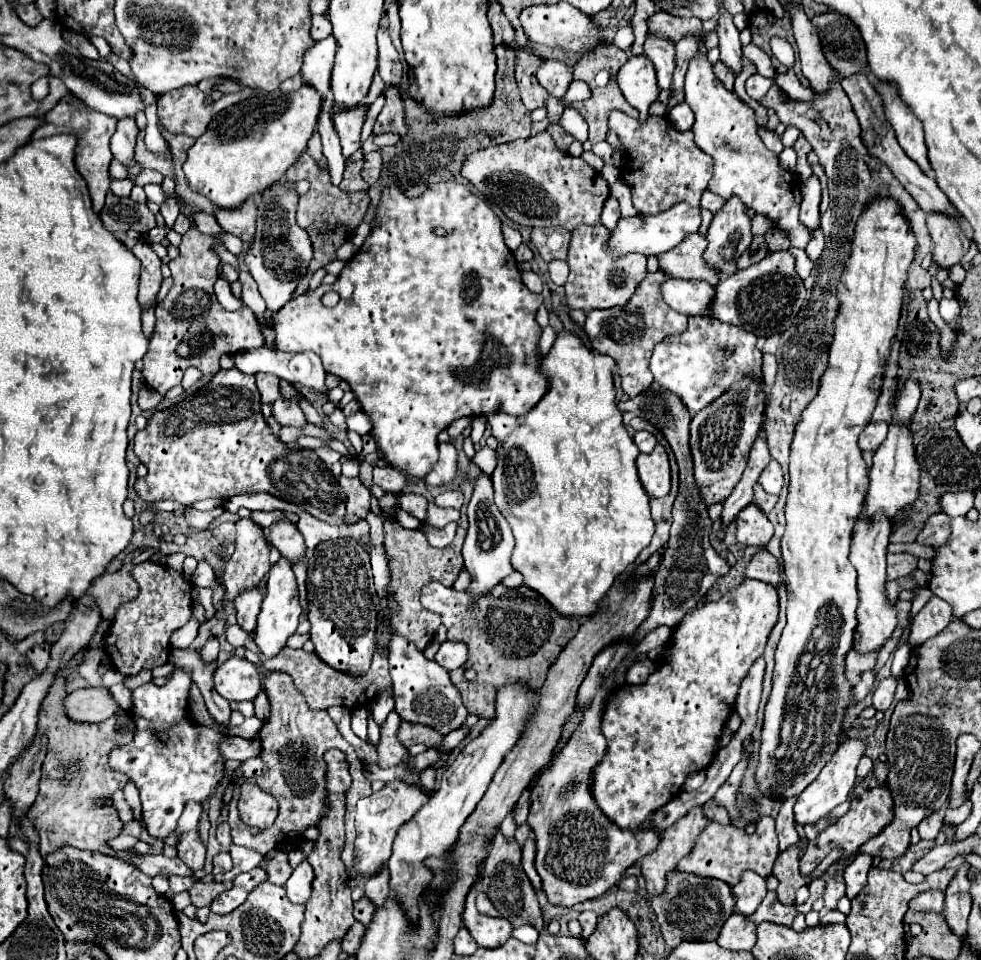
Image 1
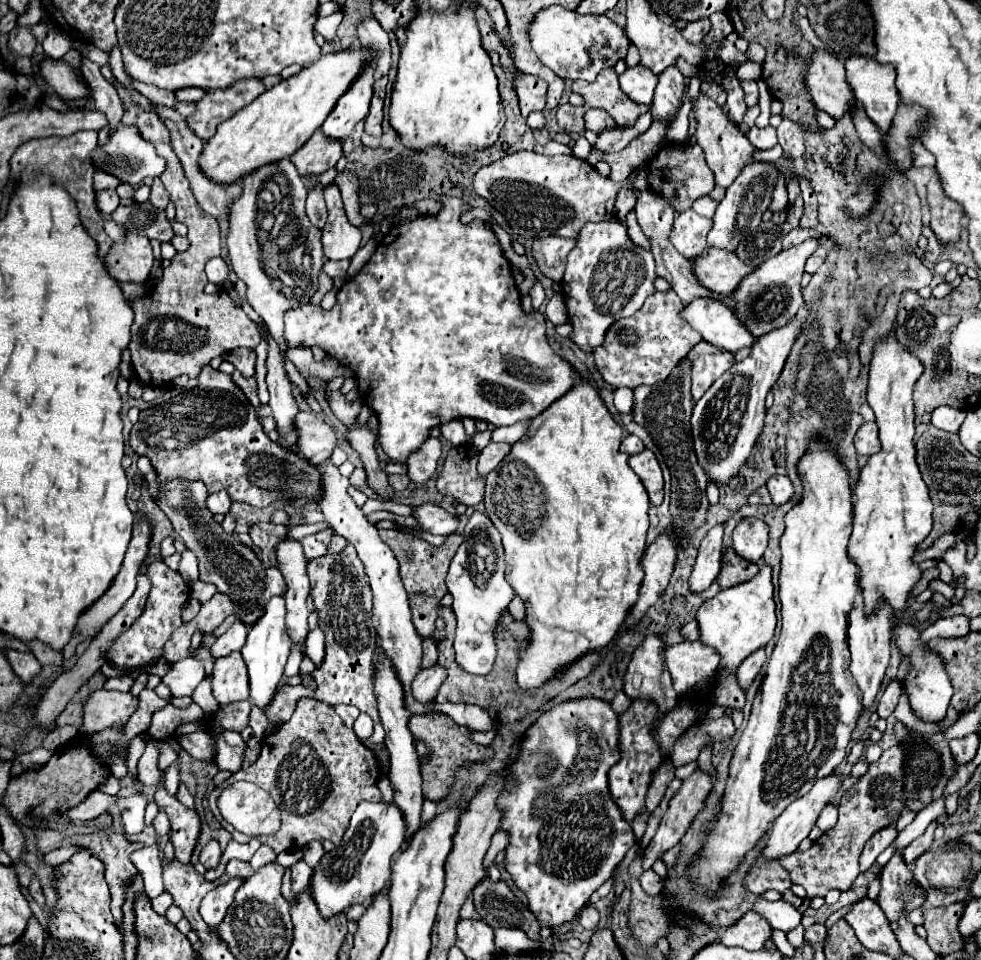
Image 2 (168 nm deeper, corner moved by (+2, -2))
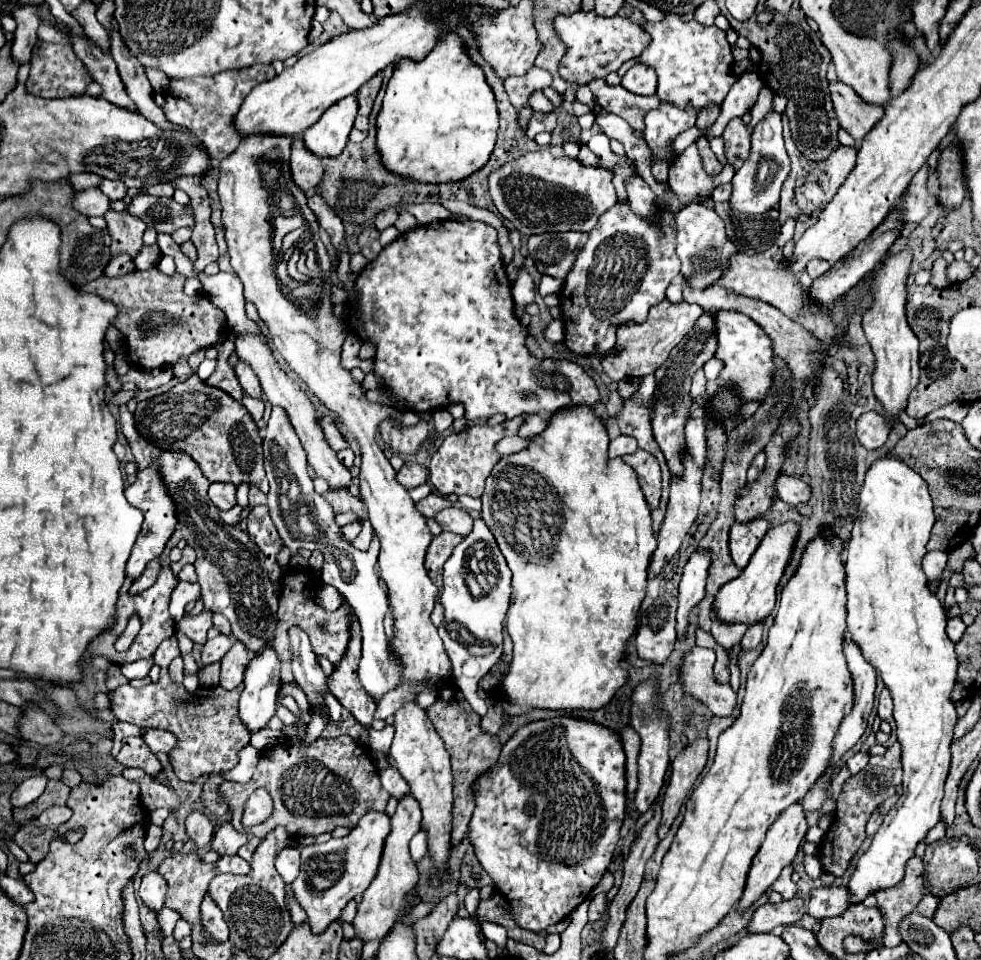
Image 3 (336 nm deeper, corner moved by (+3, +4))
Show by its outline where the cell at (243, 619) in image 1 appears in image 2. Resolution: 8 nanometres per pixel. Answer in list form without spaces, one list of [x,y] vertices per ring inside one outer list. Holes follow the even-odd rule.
[[[235,621],[229,631],[225,635],[221,635],[213,645],[211,645],[211,653],[213,657],[225,657],[233,651],[239,651],[241,645],[245,645],[245,637],[247,637],[247,625],[243,621]]]

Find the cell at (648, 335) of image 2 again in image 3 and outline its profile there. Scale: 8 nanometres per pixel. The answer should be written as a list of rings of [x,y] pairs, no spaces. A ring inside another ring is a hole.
[[[662,301],[654,305],[648,313],[648,319],[642,325],[622,325],[618,329],[618,345],[622,347],[620,355],[616,357],[606,357],[602,359],[604,373],[612,381],[622,381],[622,379],[638,379],[654,373],[670,355],[670,351],[680,343],[680,339],[694,327],[696,319],[702,315],[700,305],[690,305],[690,303],[678,303],[672,305],[670,301]]]

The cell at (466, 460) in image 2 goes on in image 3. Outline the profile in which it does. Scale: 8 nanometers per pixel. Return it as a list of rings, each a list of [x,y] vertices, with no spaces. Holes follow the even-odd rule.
[[[516,417],[510,421],[504,421],[500,425],[490,427],[488,423],[478,423],[470,425],[460,433],[448,435],[438,451],[430,459],[430,483],[436,487],[440,495],[470,495],[470,497],[480,497],[484,491],[484,481],[492,473],[492,467],[500,461],[500,453],[496,451],[496,443],[506,437],[506,435],[516,435],[520,425],[524,423],[524,417]]]

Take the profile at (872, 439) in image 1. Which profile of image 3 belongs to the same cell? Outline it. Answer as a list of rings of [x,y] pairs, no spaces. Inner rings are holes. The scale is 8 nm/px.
[[[868,411],[868,413],[860,415],[860,419],[856,423],[858,441],[868,451],[880,449],[886,443],[888,433],[890,433],[890,427],[888,427],[886,419],[880,413],[876,413],[876,411]]]

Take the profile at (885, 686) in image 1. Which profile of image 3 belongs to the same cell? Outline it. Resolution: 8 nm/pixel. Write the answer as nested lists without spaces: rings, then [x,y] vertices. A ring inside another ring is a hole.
[[[882,689],[880,697],[878,697],[878,715],[880,715],[880,719],[892,717],[892,697],[890,697],[888,689]]]

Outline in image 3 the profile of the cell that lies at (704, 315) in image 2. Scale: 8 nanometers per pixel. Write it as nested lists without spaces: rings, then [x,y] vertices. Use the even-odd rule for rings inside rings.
[[[716,311],[716,329],[718,329],[716,359],[724,363],[718,375],[718,385],[734,389],[736,397],[742,403],[748,403],[748,401],[764,403],[776,375],[772,339],[768,339],[762,327],[756,325],[750,317],[736,311]]]

